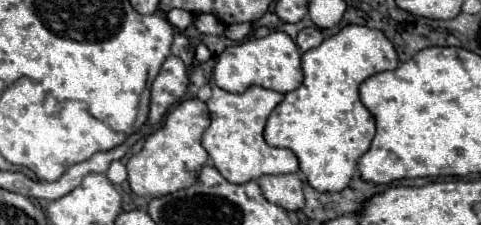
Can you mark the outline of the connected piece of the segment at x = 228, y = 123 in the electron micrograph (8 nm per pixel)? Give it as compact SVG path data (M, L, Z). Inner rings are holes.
M213 84L213 96L207 100L211 124L203 134L203 144L211 156L211 164L229 182L243 184L249 180L257 180L263 174L299 172L299 160L291 150L269 146L263 138L265 122L281 100L283 100L283 94L261 88L261 86L251 86L243 94L231 94Z

